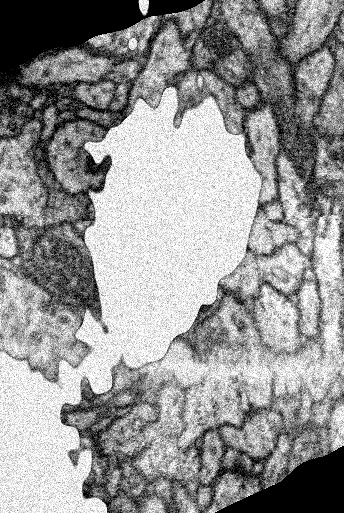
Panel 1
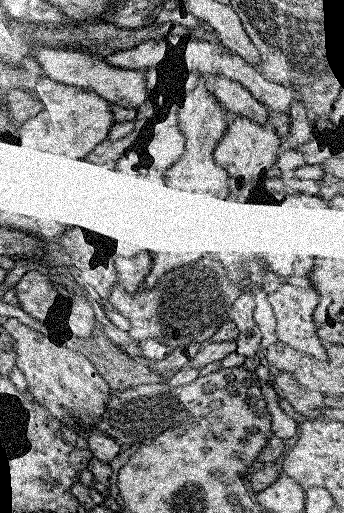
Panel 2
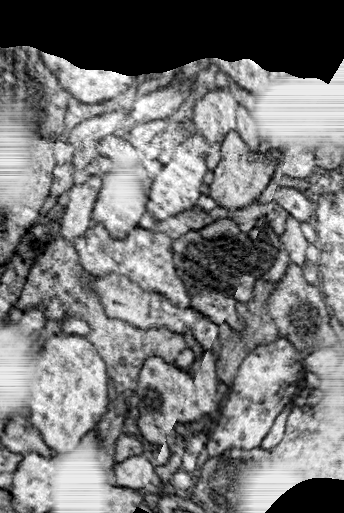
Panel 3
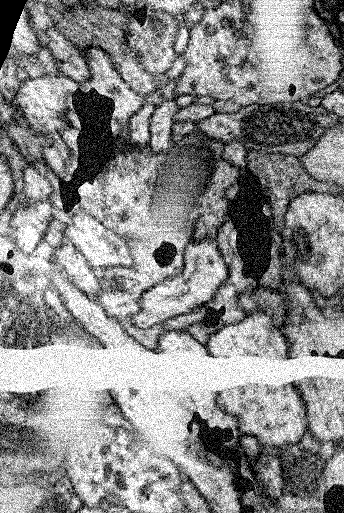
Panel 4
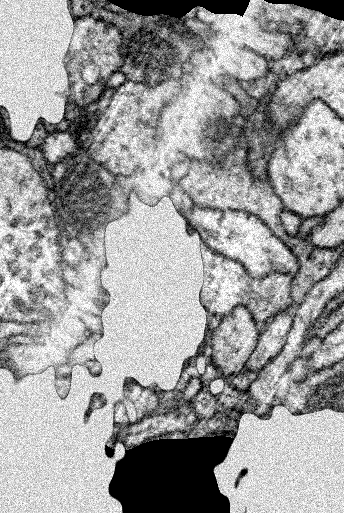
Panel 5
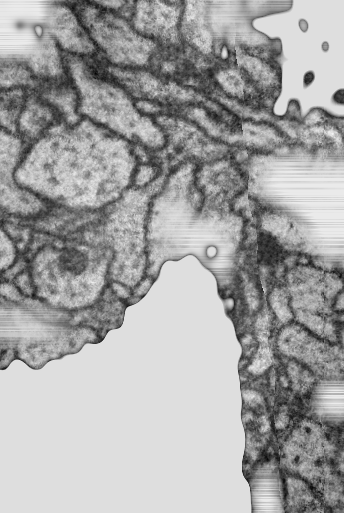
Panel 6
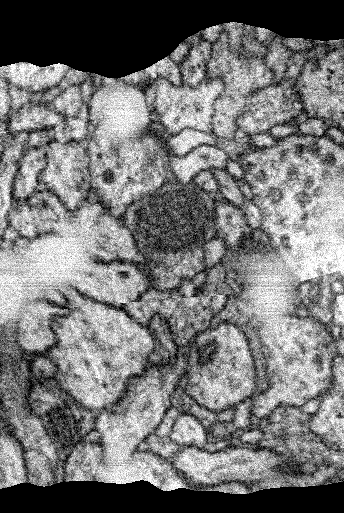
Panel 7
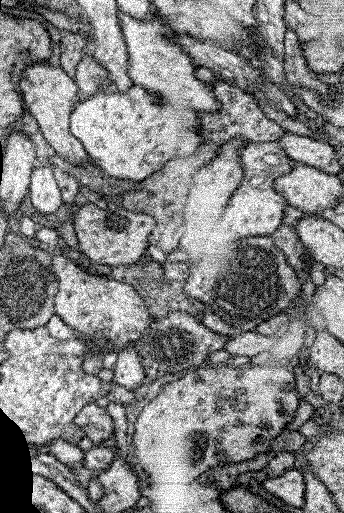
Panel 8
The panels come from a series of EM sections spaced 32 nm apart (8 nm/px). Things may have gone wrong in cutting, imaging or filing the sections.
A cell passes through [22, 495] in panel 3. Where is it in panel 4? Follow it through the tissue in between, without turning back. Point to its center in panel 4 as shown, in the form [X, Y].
[315, 345]

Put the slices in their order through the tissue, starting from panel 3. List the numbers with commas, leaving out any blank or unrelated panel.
3, 8, 6, 5, 2, 1, 7, 4

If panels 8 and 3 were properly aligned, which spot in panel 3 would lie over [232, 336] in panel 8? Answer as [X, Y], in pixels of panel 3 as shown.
[285, 256]

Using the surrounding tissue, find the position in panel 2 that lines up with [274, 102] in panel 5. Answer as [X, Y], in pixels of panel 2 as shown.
[12, 250]

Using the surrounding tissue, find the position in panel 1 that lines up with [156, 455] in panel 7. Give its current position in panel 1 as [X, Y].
[126, 61]

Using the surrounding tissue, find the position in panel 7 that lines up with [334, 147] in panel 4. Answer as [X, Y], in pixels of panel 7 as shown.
[300, 338]

